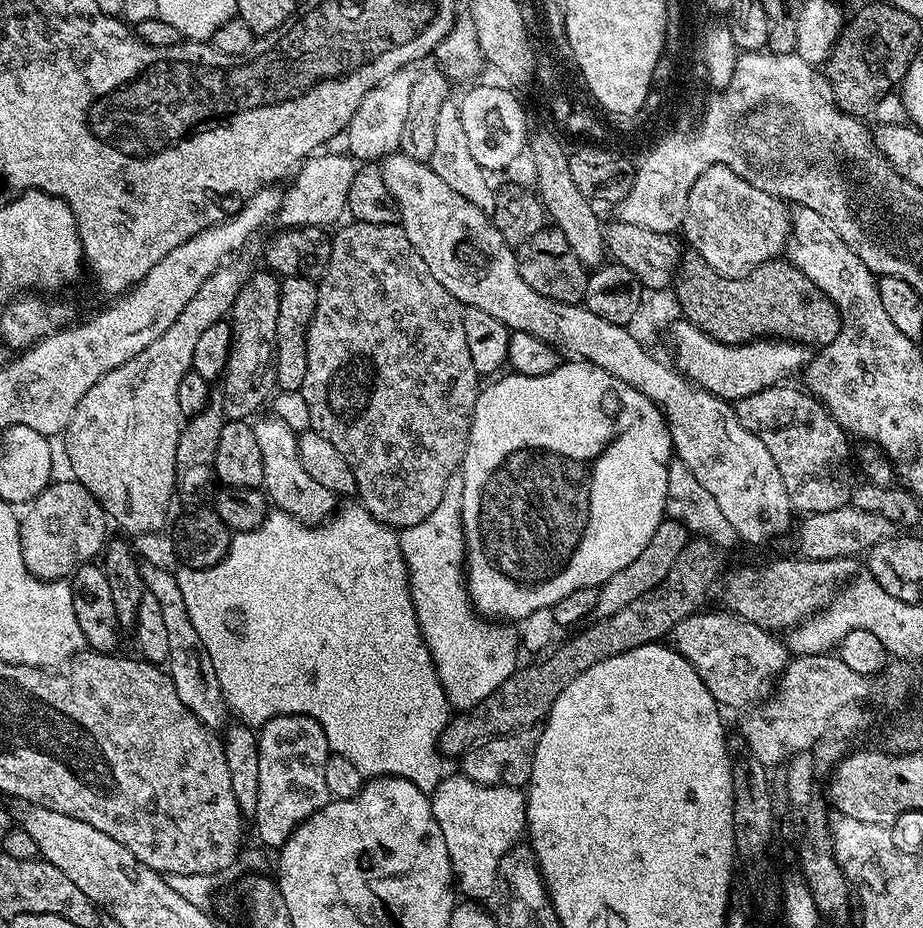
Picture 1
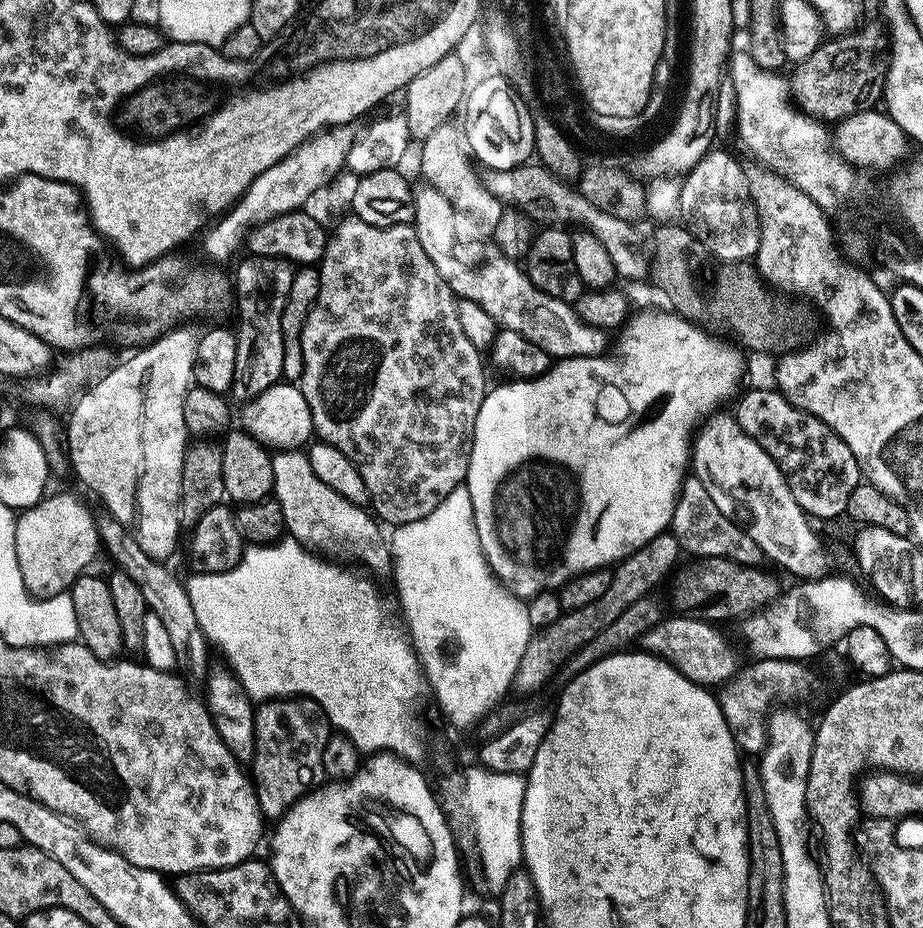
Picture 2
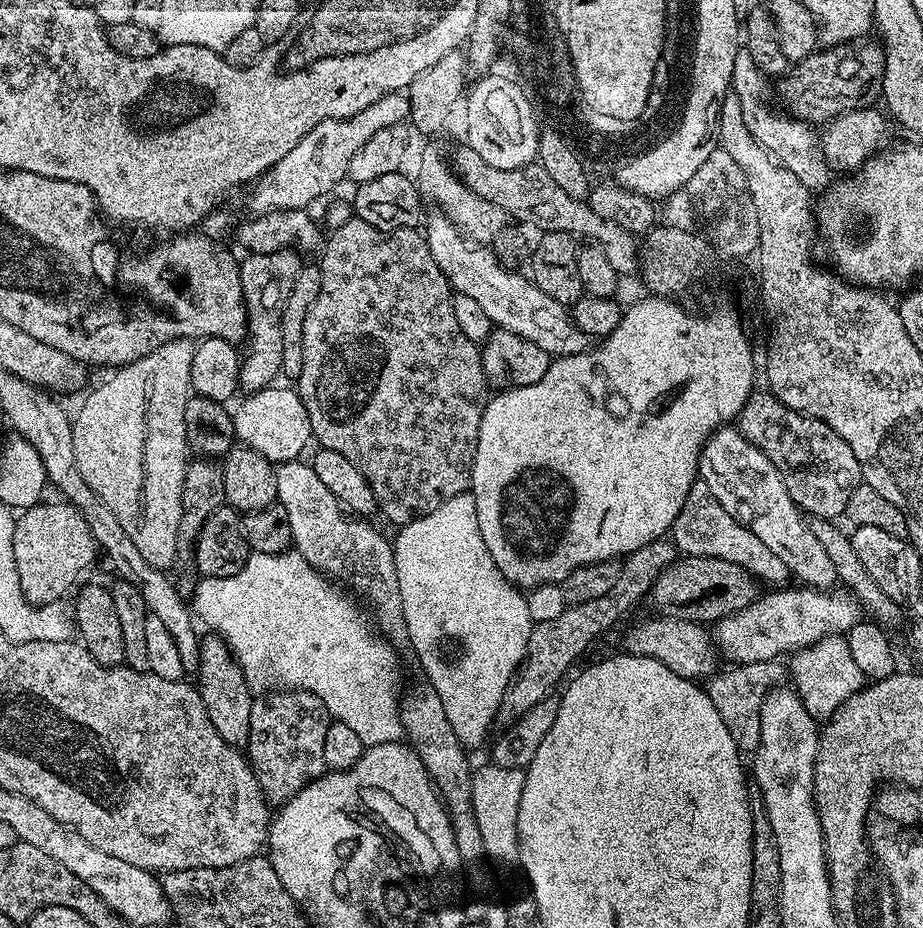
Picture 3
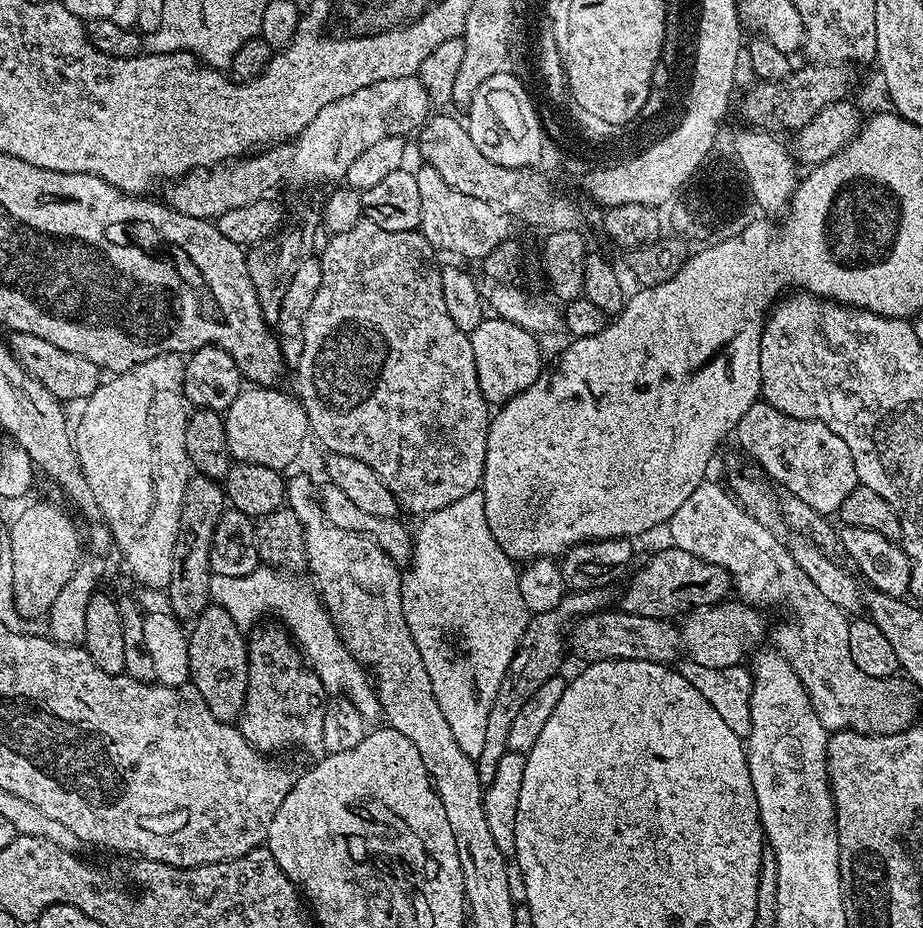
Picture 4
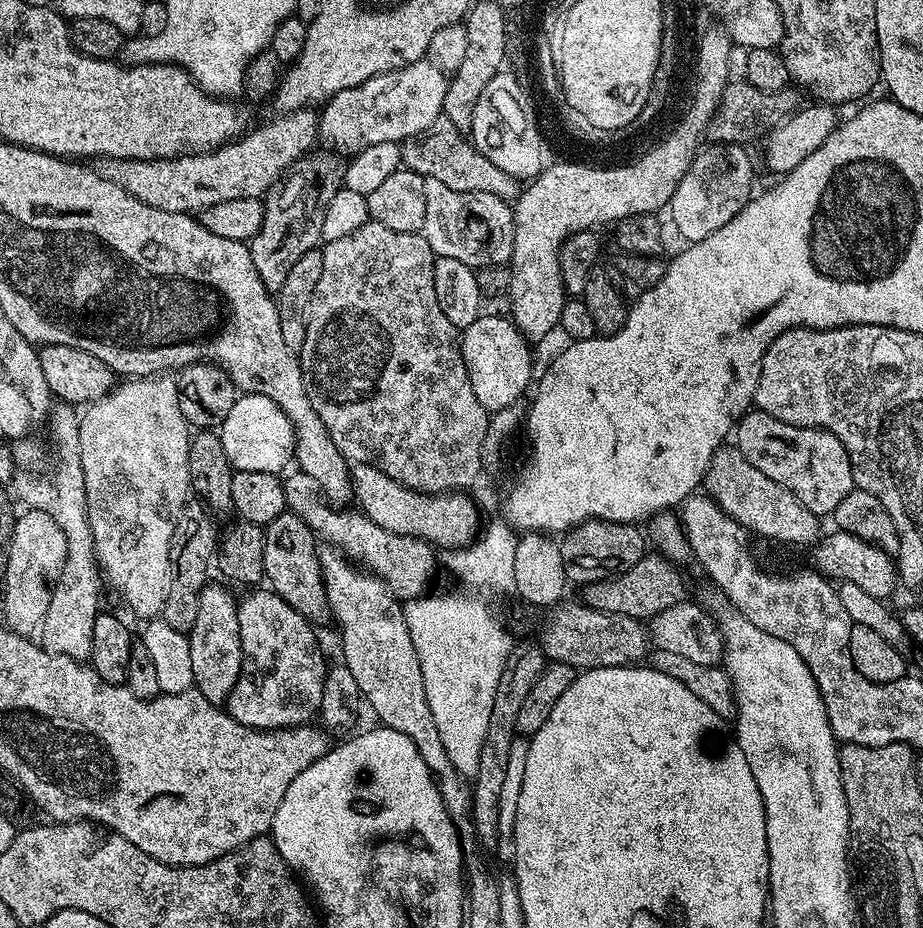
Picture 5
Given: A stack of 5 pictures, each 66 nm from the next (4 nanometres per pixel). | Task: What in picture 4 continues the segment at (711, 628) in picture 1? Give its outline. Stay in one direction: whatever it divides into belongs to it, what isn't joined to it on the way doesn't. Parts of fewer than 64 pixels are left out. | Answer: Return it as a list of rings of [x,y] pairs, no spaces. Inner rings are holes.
[[[601,610],[595,614],[585,614],[575,621],[570,632],[571,651],[573,648],[584,659],[584,662],[641,660],[671,665],[677,659],[680,647],[680,633],[675,623],[642,618],[638,614],[619,610]]]

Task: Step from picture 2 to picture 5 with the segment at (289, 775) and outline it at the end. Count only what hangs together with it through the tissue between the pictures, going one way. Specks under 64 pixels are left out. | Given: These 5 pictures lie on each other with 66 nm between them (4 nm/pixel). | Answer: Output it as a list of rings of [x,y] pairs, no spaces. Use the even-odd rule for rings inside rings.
[[[252,590],[245,600],[237,603],[238,630],[242,638],[244,665],[234,690],[230,690],[226,710],[247,728],[303,728],[317,719],[323,696],[324,676],[329,665],[324,664],[324,652],[316,641],[313,625],[294,606],[290,606],[278,593],[271,590]]]

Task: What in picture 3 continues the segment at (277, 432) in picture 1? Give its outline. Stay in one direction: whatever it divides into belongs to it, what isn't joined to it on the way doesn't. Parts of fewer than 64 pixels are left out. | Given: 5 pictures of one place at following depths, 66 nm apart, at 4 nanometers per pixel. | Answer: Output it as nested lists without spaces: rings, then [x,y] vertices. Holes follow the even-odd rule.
[[[300,458],[281,463],[276,468],[276,481],[276,498],[279,507],[286,510],[295,551],[306,558],[312,568],[333,581],[349,580],[368,599],[367,607],[379,631],[393,645],[403,645],[408,639],[408,631],[402,614],[393,541],[389,537],[387,540],[374,525],[368,524],[372,522],[345,511],[336,496],[326,490],[318,474],[314,474],[311,463]]]

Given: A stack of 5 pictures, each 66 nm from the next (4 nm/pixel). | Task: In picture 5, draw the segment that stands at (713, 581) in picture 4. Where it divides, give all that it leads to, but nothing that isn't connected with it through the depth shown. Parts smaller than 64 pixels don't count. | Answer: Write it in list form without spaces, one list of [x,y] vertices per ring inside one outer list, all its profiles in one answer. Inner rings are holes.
[[[646,554],[629,572],[619,572],[609,580],[595,580],[592,584],[583,585],[583,603],[594,610],[626,614],[641,622],[651,621],[653,616],[662,614],[662,610],[670,610],[670,606],[685,603],[688,584],[676,568],[679,567],[666,556]]]

